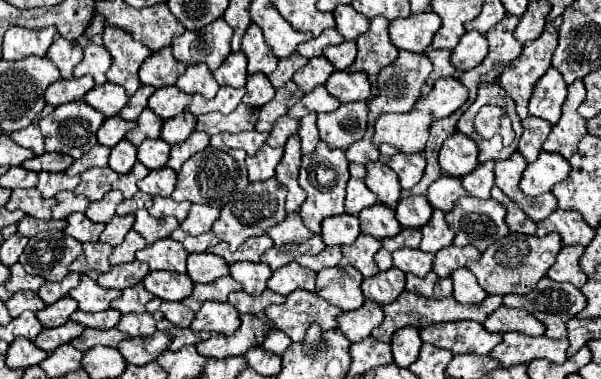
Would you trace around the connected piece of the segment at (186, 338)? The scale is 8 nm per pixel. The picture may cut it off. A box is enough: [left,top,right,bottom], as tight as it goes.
[157,319,209,351]

